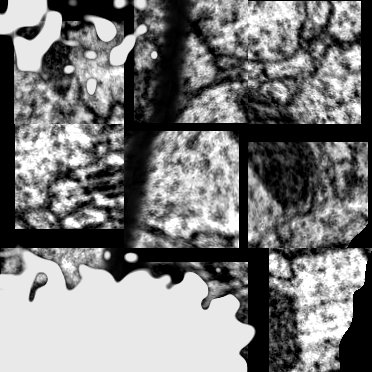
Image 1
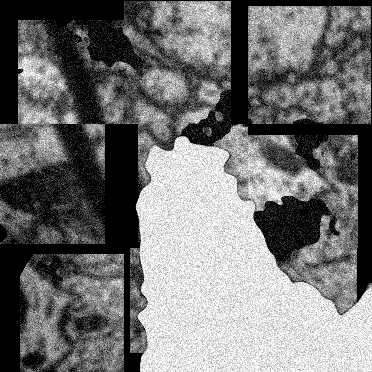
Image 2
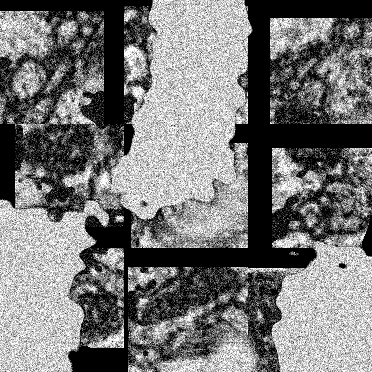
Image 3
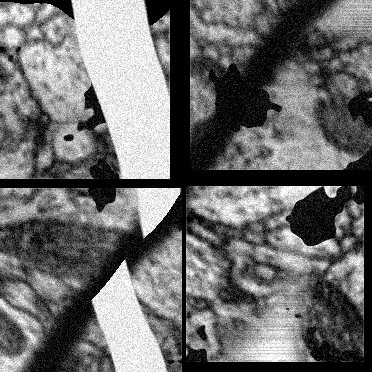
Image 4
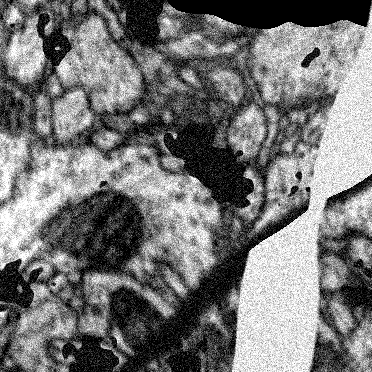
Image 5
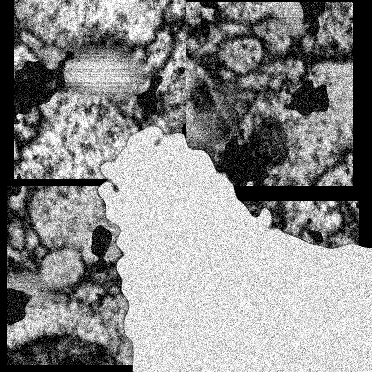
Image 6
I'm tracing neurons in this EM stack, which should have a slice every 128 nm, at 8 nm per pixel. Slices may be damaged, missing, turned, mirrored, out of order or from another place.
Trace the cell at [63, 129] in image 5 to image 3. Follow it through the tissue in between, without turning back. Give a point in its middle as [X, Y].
[28, 81]

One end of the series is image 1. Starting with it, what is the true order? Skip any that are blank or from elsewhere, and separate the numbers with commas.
1, 3, 4, 2, 6, 5

